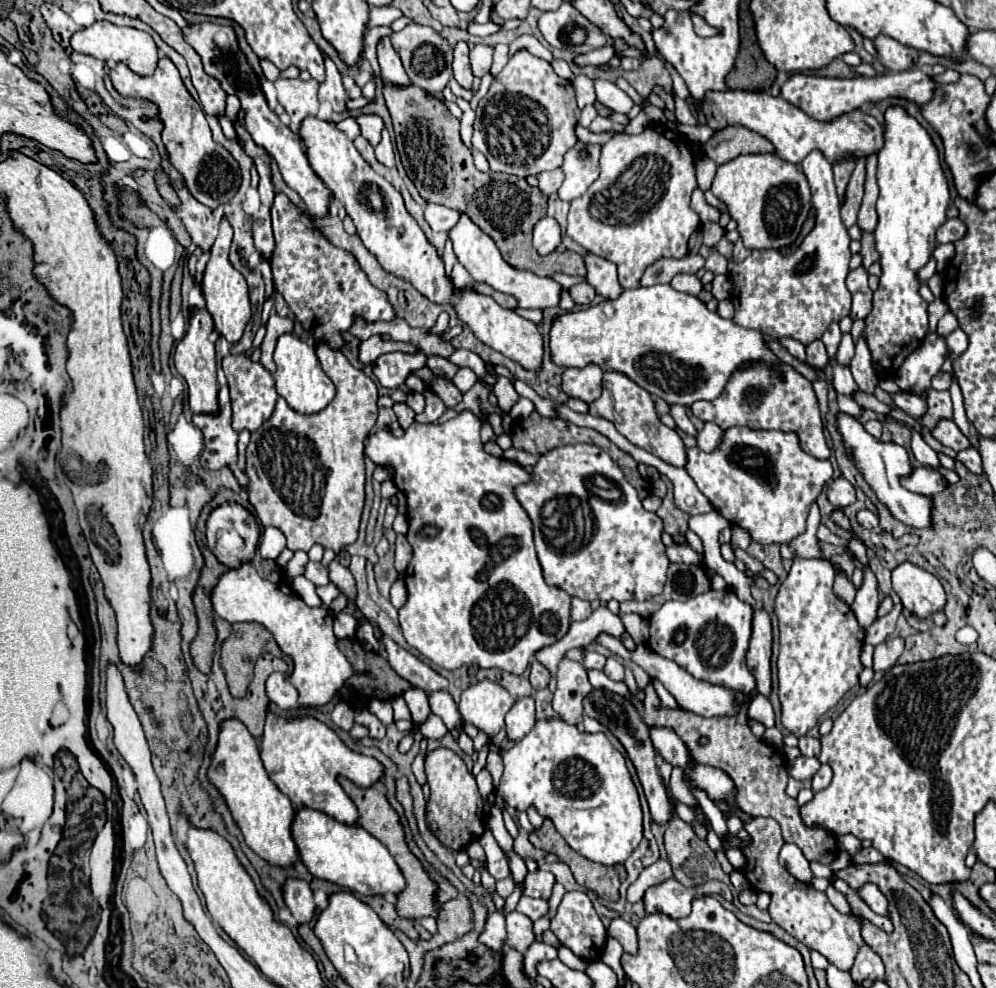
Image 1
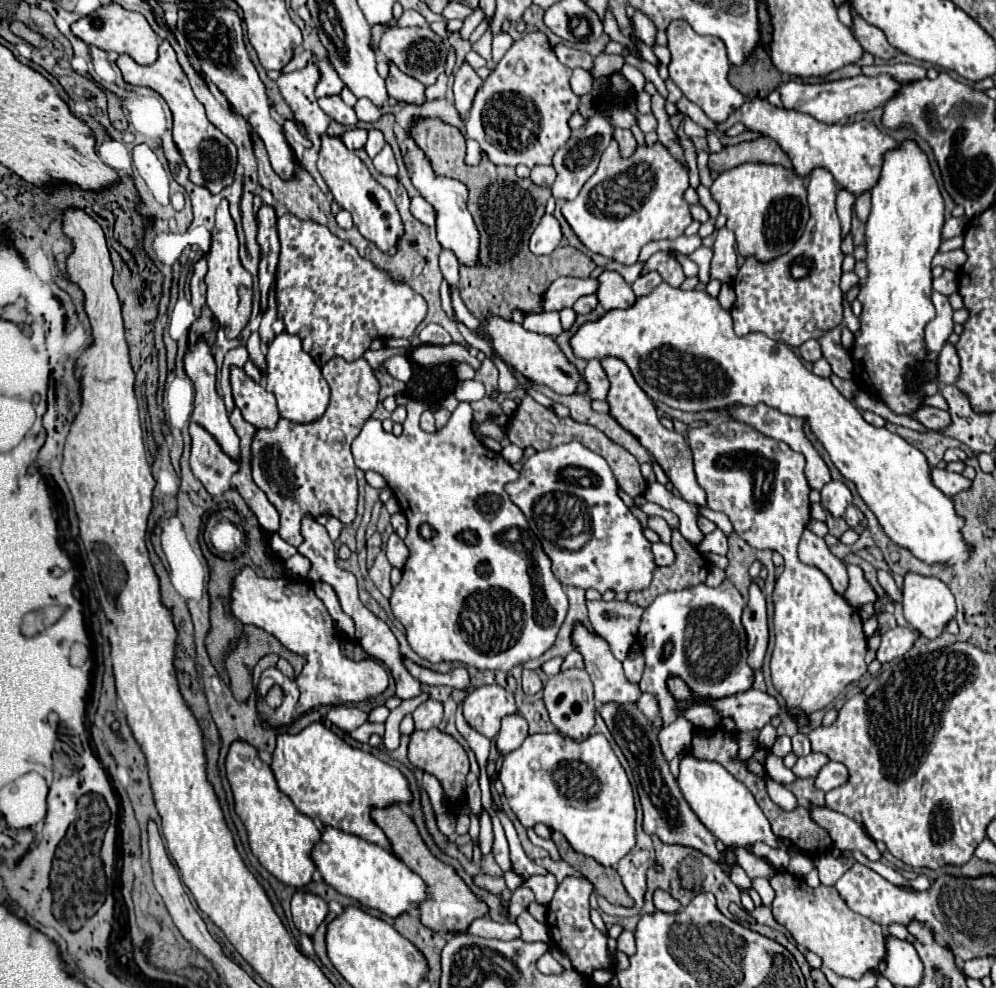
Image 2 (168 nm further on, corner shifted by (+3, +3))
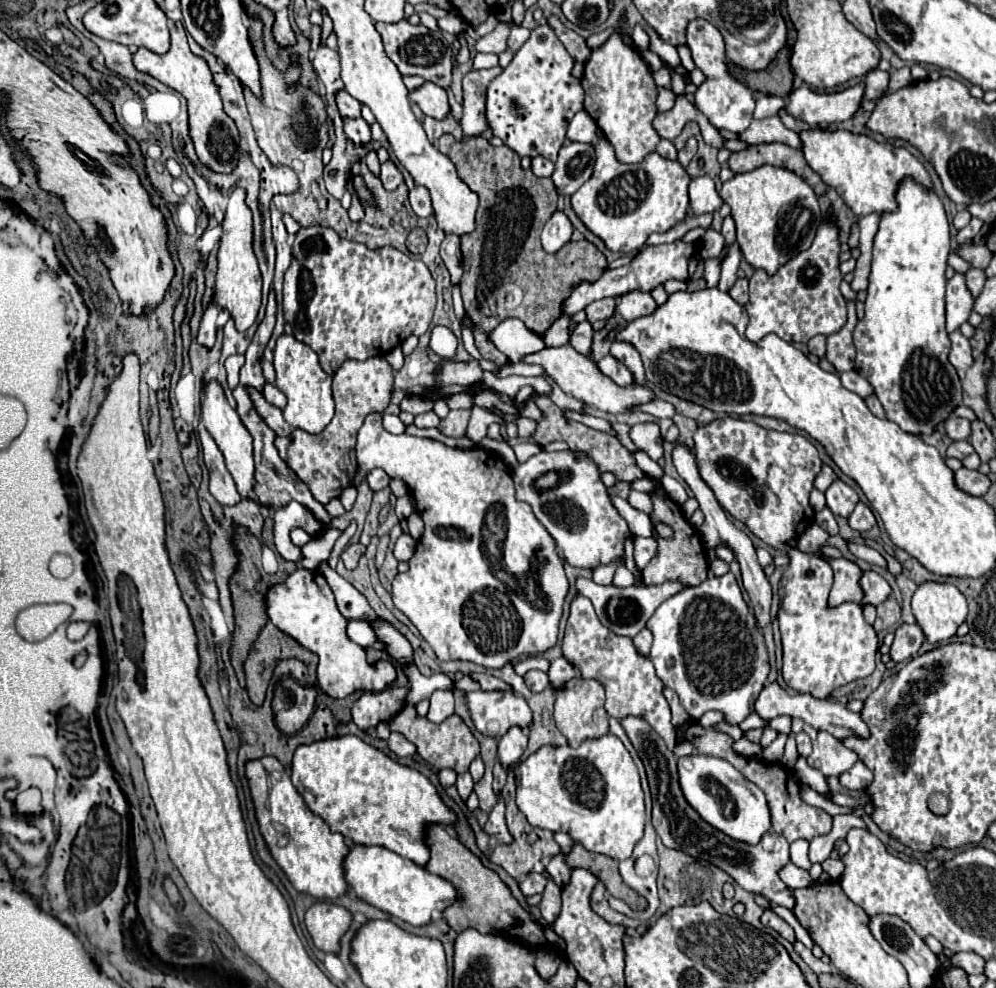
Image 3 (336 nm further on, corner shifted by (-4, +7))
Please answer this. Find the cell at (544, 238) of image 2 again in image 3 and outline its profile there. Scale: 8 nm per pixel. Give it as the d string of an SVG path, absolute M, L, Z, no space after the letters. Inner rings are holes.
M555 211L553 217L547 221L541 233L541 245L547 253L557 253L573 233L573 225L563 211Z

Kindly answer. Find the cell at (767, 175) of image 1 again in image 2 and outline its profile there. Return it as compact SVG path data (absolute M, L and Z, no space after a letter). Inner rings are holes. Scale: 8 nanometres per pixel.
M744 163L728 169L718 175L710 193L720 207L720 213L728 219L726 227L736 235L738 253L742 257L756 257L762 263L770 263L788 253L802 237L810 217L804 181L782 165Z

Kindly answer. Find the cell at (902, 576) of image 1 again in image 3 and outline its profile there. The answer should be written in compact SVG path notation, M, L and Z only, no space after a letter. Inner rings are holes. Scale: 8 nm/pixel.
M921 583L913 595L911 607L929 643L943 643L953 637L967 617L967 601L951 583Z

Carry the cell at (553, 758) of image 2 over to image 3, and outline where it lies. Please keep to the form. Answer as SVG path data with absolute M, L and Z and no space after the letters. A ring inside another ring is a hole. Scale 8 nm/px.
M607 733L601 739L583 741L577 749L573 749L571 745L543 745L527 759L517 763L513 773L517 783L517 807L533 827L569 833L569 837L581 843L587 851L609 855L615 861L631 857L633 847L643 837L645 805L639 773L629 751L613 733Z

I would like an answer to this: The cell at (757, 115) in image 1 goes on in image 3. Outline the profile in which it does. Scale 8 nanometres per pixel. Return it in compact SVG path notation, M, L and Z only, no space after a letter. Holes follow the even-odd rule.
M845 129L799 131L799 139L803 143L801 151L809 167L827 187L833 187L859 217L867 213L895 211L895 189L905 175L915 177L915 181L923 183L925 187L931 187L925 167L907 147L893 147L871 139L869 135L855 135Z

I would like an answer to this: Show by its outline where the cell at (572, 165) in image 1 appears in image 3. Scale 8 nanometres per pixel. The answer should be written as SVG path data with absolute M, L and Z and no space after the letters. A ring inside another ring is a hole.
M569 141L561 147L555 173L551 177L559 195L573 195L591 177L591 169L595 167L593 159L595 149L589 143Z

